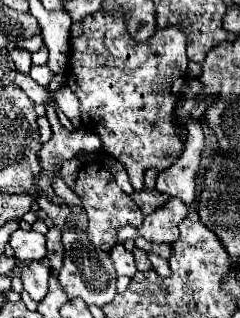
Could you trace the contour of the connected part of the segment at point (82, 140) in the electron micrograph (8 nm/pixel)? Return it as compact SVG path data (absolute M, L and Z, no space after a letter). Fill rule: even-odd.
M52 102L46 104L46 118L52 124L52 138L40 148L42 172L40 178L36 178L36 186L40 186L40 190L48 196L48 200L52 200L52 204L62 204L60 196L56 196L52 188L52 180L58 174L58 168L66 160L72 160L82 152L98 152L102 142L96 134L84 128L76 128L76 130L64 128L56 116Z

